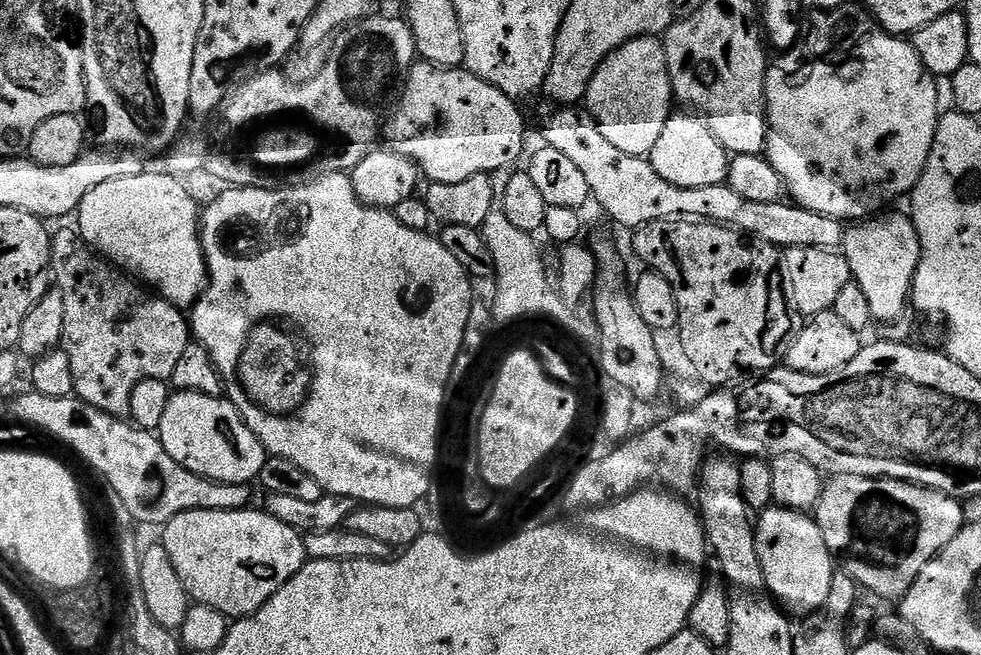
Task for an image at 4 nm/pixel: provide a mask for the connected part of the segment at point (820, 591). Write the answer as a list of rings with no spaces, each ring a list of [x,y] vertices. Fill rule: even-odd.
[[[769,506],[759,513],[754,527],[758,562],[762,562],[762,574],[772,599],[789,613],[817,612],[826,602],[826,594],[830,594],[834,561],[815,519],[809,513],[795,512],[793,508]]]

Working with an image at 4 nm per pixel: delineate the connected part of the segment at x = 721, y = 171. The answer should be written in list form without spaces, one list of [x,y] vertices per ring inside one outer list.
[[[699,114],[692,116],[669,116],[662,135],[658,137],[651,154],[654,170],[666,178],[666,182],[674,182],[674,186],[697,188],[698,186],[718,186],[728,179],[728,162],[730,154],[718,142],[707,120]]]

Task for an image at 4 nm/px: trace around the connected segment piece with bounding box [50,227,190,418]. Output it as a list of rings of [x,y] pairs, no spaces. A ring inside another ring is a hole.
[[[75,227],[64,228],[53,235],[50,272],[66,306],[62,350],[66,358],[70,358],[75,395],[106,414],[127,417],[130,394],[134,394],[134,386],[138,386],[138,382],[171,381],[174,365],[179,362],[190,342],[189,317],[163,296],[153,294],[147,287],[125,275],[121,269],[109,264],[103,256],[93,252]]]

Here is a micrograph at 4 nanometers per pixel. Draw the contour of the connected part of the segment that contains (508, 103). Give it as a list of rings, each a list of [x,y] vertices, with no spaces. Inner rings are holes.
[[[423,62],[413,64],[406,73],[406,79],[404,93],[392,117],[389,120],[387,117],[382,132],[385,137],[388,135],[387,143],[410,157],[431,183],[463,182],[474,174],[497,174],[503,168],[511,169],[511,164],[523,154],[524,116],[516,109],[517,101],[490,86],[490,82],[463,67],[437,68]]]

